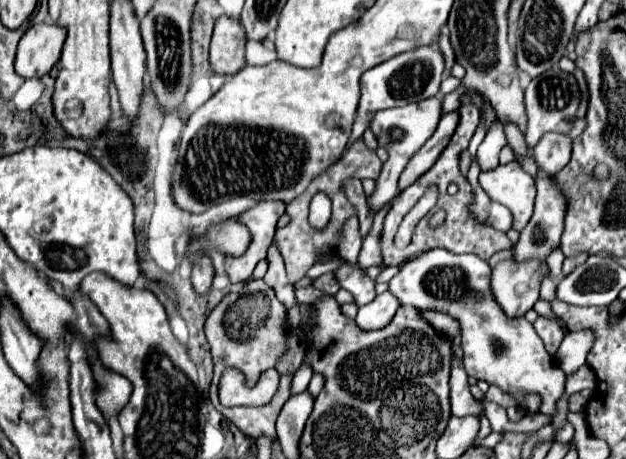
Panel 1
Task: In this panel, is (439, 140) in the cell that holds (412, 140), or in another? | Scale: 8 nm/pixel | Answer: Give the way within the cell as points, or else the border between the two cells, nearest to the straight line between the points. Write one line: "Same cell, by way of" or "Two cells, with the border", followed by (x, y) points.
Two cells, with the border (399, 190), (398, 181), (400, 175), (412, 160), (412, 157), (422, 148), (422, 145), (432, 137), (442, 117)

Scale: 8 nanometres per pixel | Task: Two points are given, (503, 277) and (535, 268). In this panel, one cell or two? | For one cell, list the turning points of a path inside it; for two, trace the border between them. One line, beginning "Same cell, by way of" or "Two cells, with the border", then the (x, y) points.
Same cell, by way of (519, 278)

